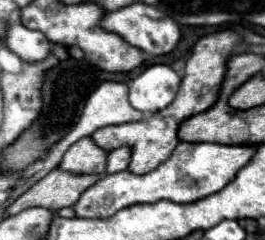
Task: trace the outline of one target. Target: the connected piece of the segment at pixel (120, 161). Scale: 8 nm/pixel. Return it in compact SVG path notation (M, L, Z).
M120 147L108 153L108 163L106 163L106 173L118 173L124 171L128 167L130 161L130 149L128 147Z

